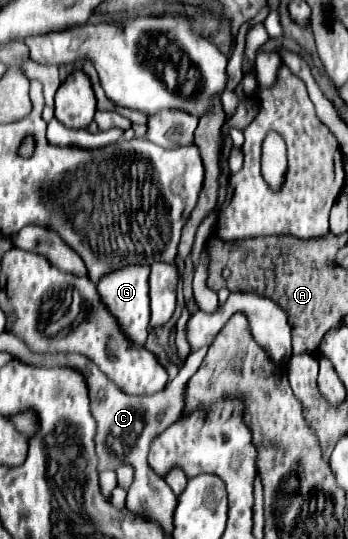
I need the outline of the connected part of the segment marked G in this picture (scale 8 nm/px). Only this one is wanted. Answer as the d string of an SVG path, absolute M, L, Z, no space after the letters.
M127 265L125 269L117 269L99 279L97 291L109 311L117 317L123 333L135 343L143 345L149 329L149 267L143 265Z

